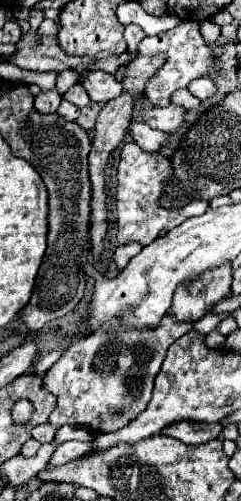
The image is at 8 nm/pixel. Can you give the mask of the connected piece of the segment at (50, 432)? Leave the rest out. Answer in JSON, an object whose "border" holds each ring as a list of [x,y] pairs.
{"border":[[[39,424],[39,426],[35,426],[35,428],[32,429],[32,437],[35,438],[35,440],[39,440],[41,444],[51,442],[53,436],[55,436],[55,428],[51,428],[49,424]]]}

